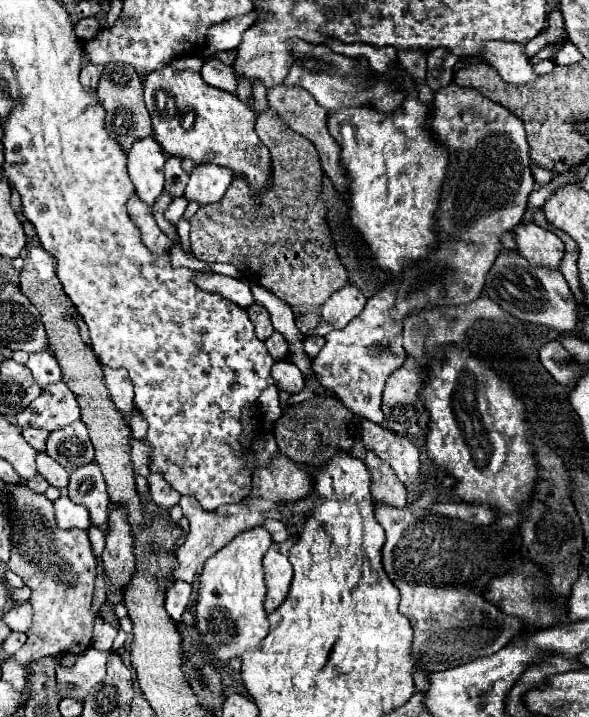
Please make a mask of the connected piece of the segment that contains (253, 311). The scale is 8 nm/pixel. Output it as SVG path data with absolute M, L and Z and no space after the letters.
M254 303L254 305L248 307L248 315L250 315L250 319L252 319L254 327L256 327L256 337L258 337L260 341L266 341L266 339L272 335L272 331L274 331L268 311L266 311L262 305Z

